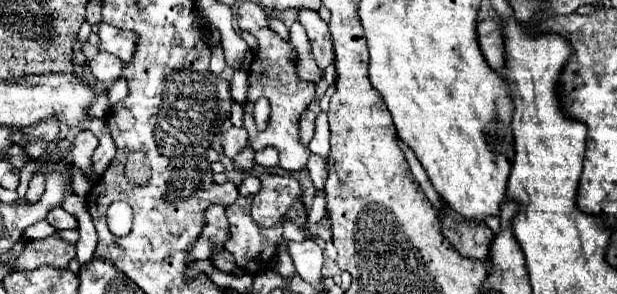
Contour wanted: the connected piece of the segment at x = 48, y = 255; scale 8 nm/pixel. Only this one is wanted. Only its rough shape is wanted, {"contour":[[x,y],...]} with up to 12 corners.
{"contour":[[58,233],[28,241],[16,271],[52,265],[66,269],[76,247]]}

